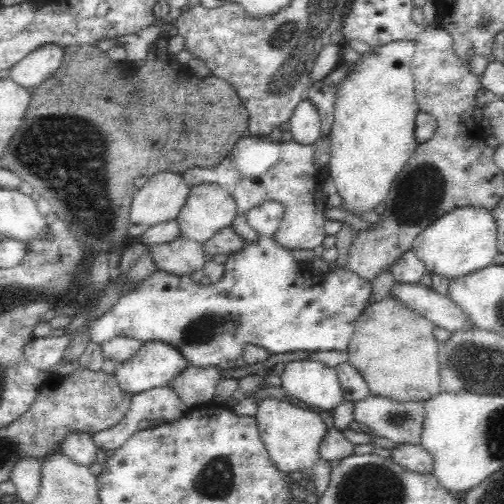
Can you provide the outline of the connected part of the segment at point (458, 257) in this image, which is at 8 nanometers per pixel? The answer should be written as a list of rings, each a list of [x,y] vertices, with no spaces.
[[[462,206],[442,214],[430,226],[426,226],[414,239],[412,250],[425,264],[428,273],[433,272],[454,280],[472,272],[478,272],[492,264],[497,249],[497,222],[490,210]]]

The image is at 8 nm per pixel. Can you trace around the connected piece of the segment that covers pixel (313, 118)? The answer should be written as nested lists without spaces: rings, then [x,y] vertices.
[[[303,99],[289,120],[293,139],[302,146],[314,144],[321,136],[321,119],[314,104]]]

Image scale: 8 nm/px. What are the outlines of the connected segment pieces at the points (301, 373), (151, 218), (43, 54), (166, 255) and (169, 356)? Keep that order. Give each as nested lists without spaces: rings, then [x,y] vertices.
[[[309,358],[285,363],[281,374],[285,392],[313,406],[315,410],[332,410],[344,400],[335,368]]]
[[[159,171],[133,194],[129,238],[138,238],[150,226],[174,220],[185,205],[190,186],[181,174]]]
[[[46,44],[24,57],[10,70],[12,78],[19,86],[30,92],[44,82],[48,82],[60,69],[64,49],[58,44]]]
[[[180,235],[164,244],[146,245],[157,270],[175,275],[190,275],[206,264],[203,244]]]
[[[164,341],[143,342],[133,357],[116,363],[118,386],[130,394],[168,385],[190,366],[186,357],[174,345]]]

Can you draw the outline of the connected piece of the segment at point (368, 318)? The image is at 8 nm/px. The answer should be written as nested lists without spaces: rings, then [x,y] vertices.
[[[387,295],[366,307],[357,319],[346,350],[349,363],[359,370],[374,396],[402,403],[430,400],[442,391],[437,355],[439,343],[432,333],[434,327],[416,310]]]

